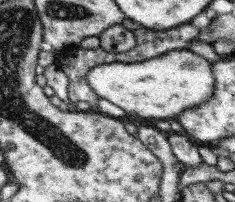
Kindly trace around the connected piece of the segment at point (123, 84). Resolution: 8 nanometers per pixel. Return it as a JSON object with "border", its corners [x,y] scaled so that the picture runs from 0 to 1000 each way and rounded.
{"border":[[[800,243],[715,252],[677,282],[587,307],[409,322],[366,371],[404,470],[523,540],[536,569],[609,589],[728,589],[783,540],[864,510],[915,441],[894,312]]]}

